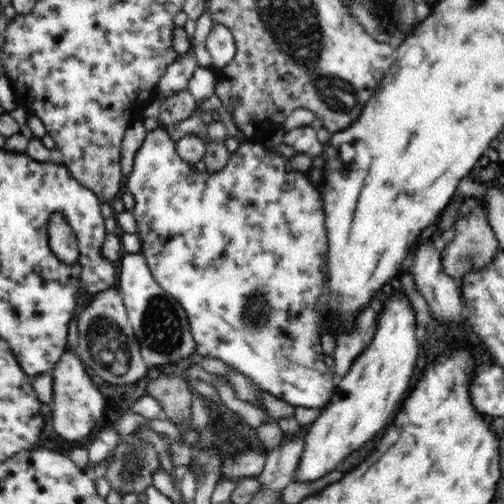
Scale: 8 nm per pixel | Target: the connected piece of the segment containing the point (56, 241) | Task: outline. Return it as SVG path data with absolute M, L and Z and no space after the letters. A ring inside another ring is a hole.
M52 212L48 220L49 245L62 262L72 264L79 257L77 236L62 212Z

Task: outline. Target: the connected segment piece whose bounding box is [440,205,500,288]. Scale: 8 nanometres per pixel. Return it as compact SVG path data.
M482 205L482 208L478 208L476 212L468 212L466 216L462 216L455 222L451 230L450 241L441 245L442 269L448 277L452 277L456 281L458 288L461 288L463 276L468 271L483 269L485 264L492 260L498 249L500 249L498 239L489 225L487 212Z

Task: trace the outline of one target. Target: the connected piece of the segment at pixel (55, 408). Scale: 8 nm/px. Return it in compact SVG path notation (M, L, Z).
M66 348L50 375L54 386L53 403L50 405L53 428L62 439L72 441L73 445L85 445L97 423L103 418L104 396L88 375L85 363L71 349Z

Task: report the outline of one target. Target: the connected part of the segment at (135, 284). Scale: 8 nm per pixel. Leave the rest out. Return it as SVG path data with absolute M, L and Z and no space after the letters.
M125 252L118 262L118 287L127 310L133 333L140 345L141 357L148 367L173 364L192 354L197 344L193 339L186 311L180 302L162 290L154 280L144 255Z

